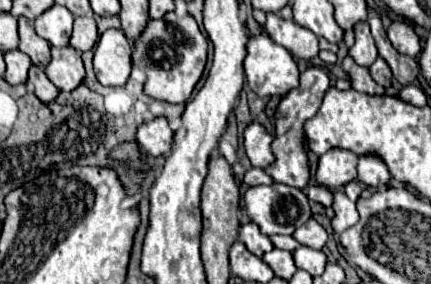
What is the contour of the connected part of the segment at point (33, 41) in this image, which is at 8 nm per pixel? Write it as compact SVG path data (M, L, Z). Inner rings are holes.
M19 18L19 50L25 52L35 66L45 68L51 62L49 42L35 34L33 22L27 18Z

